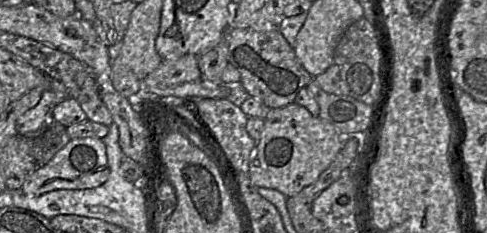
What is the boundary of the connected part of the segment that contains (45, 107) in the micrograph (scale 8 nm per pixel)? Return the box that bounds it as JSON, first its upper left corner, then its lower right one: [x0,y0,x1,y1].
[17,90,68,135]

